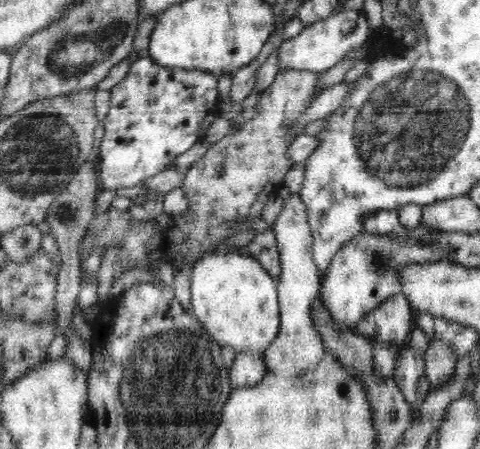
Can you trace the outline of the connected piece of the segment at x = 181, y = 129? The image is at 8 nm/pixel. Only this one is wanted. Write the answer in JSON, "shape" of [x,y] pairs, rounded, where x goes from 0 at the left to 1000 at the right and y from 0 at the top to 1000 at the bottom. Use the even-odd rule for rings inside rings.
{"shape":[[[310,125],[281,129],[256,180],[231,198],[231,236],[215,267],[219,301],[206,345],[210,419],[244,423],[296,410],[300,399],[358,372],[371,345],[427,312],[433,285],[458,254],[454,178],[450,163],[338,149]]]}

